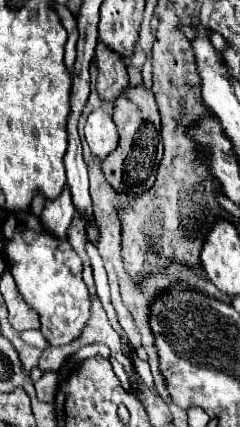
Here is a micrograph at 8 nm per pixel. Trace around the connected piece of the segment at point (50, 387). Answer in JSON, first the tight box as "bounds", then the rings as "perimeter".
{"bounds":[36,371,58,403],"perimeter":[[[46,371],[36,383],[36,397],[44,403],[54,403],[54,393],[56,393],[56,379],[58,379],[58,373],[54,371]]]}

